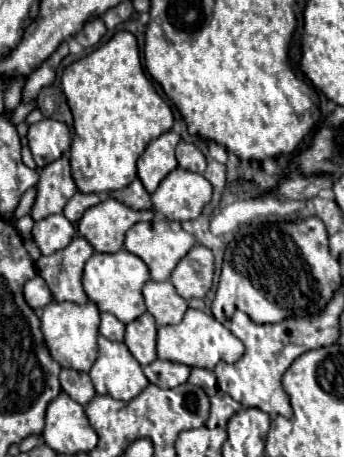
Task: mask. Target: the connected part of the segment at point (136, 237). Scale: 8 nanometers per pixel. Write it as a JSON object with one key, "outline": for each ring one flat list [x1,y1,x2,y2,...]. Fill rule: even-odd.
{"outline":[[155,219,151,223,135,223,127,235,125,235,125,249,137,257,141,257,145,261,145,265,149,267,151,279,153,281,167,281,171,271,175,269,175,265,179,263,181,257,187,255,187,251,193,247,193,235,181,231,171,231,169,223,165,219]]}

